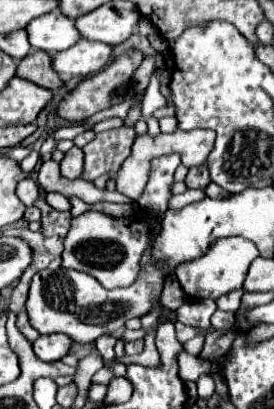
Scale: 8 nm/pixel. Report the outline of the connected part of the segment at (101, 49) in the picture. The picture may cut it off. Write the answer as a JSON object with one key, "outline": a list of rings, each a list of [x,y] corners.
{"outline":[[[81,39],[71,49],[65,49],[53,57],[53,67],[57,73],[71,77],[87,77],[99,73],[111,59],[111,45]]]}

